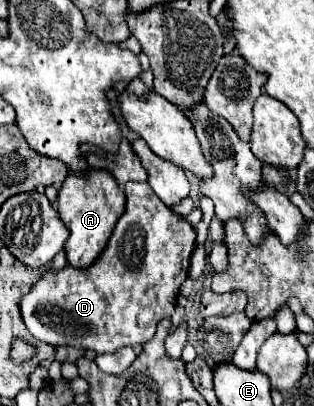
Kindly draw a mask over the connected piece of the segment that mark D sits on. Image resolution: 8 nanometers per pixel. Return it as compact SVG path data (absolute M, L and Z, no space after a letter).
M127 184L127 206L117 220L113 234L99 254L99 258L87 268L65 266L61 270L47 268L47 272L31 286L27 294L19 298L21 318L27 330L41 342L53 346L89 348L97 354L109 354L125 346L141 346L155 334L155 326L163 318L171 318L177 306L177 290L187 278L189 256L195 248L195 230L187 220L173 214L151 190L149 184Z

